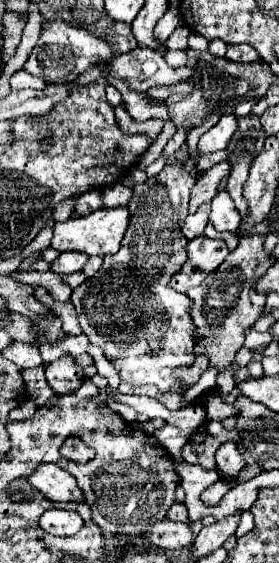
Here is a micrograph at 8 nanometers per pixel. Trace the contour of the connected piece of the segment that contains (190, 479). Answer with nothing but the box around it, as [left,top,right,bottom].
[177,462,220,524]

